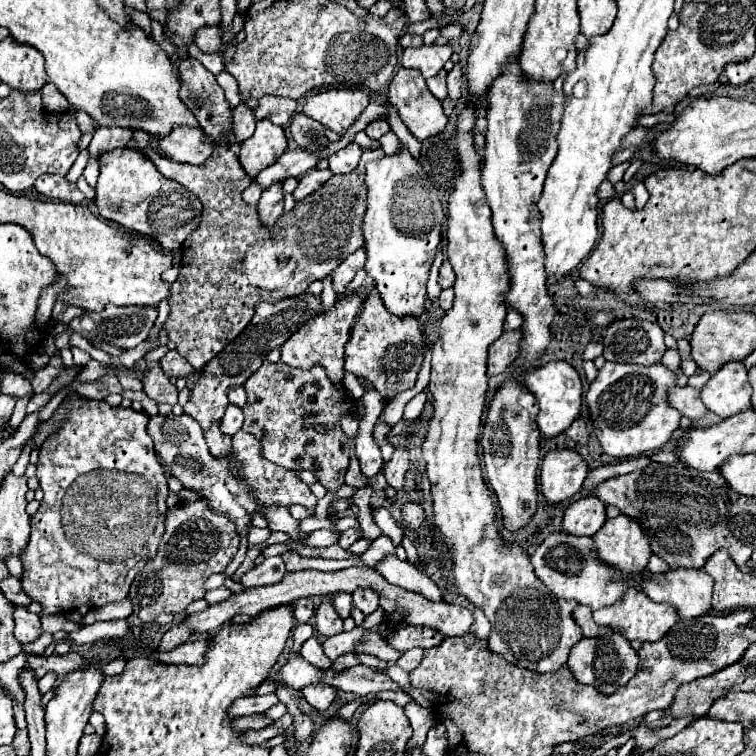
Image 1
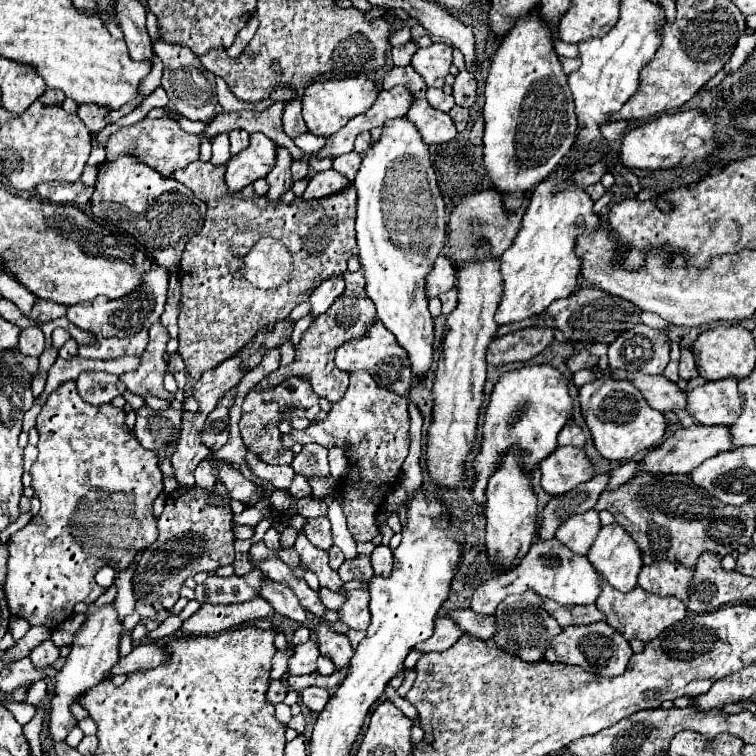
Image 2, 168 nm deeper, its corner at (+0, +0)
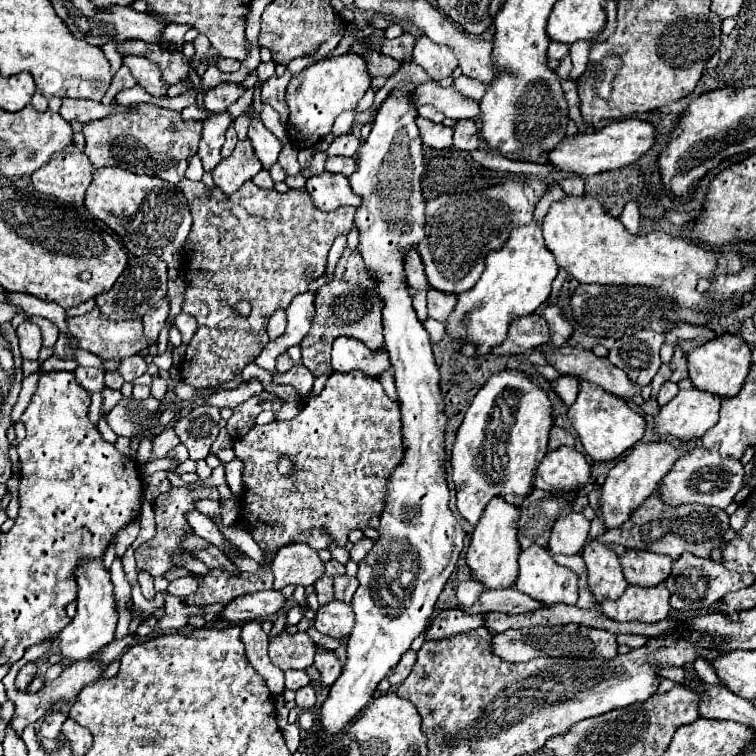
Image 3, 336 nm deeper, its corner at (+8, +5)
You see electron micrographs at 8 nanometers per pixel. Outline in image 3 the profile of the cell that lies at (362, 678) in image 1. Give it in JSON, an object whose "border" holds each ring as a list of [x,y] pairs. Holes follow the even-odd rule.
{"border":[[[288,670],[288,672],[284,672],[284,676],[286,676],[286,690],[298,690],[298,688],[310,684],[308,674],[302,670]]]}

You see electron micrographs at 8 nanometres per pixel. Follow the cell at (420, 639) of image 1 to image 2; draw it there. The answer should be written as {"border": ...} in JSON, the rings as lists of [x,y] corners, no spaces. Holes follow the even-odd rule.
{"border":[[[436,617],[434,621],[434,633],[430,639],[418,643],[414,649],[416,651],[422,651],[422,653],[430,653],[430,651],[444,651],[448,647],[452,647],[458,639],[462,637],[462,631],[460,627],[456,627],[452,623],[452,619],[448,617]]]}

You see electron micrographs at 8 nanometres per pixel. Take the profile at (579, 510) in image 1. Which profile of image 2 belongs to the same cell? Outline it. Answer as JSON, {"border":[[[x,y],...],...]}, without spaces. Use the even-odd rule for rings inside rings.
{"border":[[[588,509],[586,513],[578,513],[568,517],[556,531],[556,539],[560,539],[572,551],[586,555],[590,545],[594,543],[600,531],[600,517],[596,509]]]}

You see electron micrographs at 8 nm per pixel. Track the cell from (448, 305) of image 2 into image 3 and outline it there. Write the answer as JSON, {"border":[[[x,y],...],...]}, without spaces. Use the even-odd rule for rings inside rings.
{"border":[[[428,288],[428,316],[444,322],[448,314],[452,312],[452,306],[456,306],[456,296],[454,294],[440,294],[440,290]]]}

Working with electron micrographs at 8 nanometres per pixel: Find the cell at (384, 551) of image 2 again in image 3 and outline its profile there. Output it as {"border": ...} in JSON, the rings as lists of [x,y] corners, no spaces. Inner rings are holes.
{"border":[[[362,538],[358,544],[354,544],[354,548],[350,550],[350,558],[354,560],[354,562],[360,562],[366,554],[368,554],[368,550],[372,548],[372,540],[368,540],[368,538]]]}

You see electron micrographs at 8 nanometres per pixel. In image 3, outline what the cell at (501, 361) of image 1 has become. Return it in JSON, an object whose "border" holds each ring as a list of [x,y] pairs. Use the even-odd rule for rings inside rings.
{"border":[[[530,314],[524,318],[516,318],[516,322],[512,322],[506,342],[502,346],[498,346],[496,350],[492,350],[492,354],[494,356],[524,354],[546,342],[550,342],[550,332],[548,332],[548,324],[546,324],[544,316]]]}

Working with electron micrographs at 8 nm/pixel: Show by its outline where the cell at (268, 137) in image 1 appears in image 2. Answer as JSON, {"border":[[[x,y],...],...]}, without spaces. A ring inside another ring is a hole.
{"border":[[[252,133],[250,145],[234,155],[226,167],[226,183],[230,191],[240,191],[242,187],[266,177],[276,163],[278,145],[264,133]]]}

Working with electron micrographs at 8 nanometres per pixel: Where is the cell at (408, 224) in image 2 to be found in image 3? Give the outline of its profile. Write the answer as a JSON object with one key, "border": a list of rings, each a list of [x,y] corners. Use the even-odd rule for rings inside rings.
{"border":[[[414,82],[398,84],[390,90],[388,98],[378,108],[376,120],[372,124],[372,132],[358,154],[356,172],[348,178],[352,190],[362,198],[362,206],[356,210],[356,226],[360,230],[360,254],[368,270],[372,270],[378,278],[378,294],[384,298],[384,338],[386,352],[394,368],[396,392],[402,410],[402,446],[404,456],[400,464],[392,470],[388,482],[388,494],[384,498],[384,510],[380,514],[378,540],[374,540],[372,550],[358,564],[358,590],[352,600],[352,610],[356,616],[356,626],[348,638],[348,662],[342,668],[340,678],[330,688],[326,702],[320,708],[320,724],[326,734],[340,734],[344,726],[372,700],[378,682],[390,676],[400,660],[400,656],[410,648],[412,640],[420,636],[434,612],[436,600],[450,578],[456,560],[464,548],[464,532],[448,508],[450,494],[446,484],[446,452],[444,452],[444,398],[440,392],[440,372],[434,362],[430,336],[426,328],[418,322],[416,312],[412,308],[412,298],[408,286],[404,282],[404,254],[410,248],[416,248],[416,242],[424,238],[424,198],[420,188],[420,176],[424,170],[422,142],[416,126],[418,110],[414,106],[416,94]]]}

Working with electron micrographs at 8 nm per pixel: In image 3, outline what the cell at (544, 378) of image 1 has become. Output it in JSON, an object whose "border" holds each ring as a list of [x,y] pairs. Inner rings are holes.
{"border":[[[504,370],[480,388],[474,396],[452,448],[452,482],[456,486],[456,508],[472,524],[480,520],[486,504],[500,496],[504,500],[526,498],[532,492],[532,478],[546,456],[552,408],[544,390],[522,372]]]}

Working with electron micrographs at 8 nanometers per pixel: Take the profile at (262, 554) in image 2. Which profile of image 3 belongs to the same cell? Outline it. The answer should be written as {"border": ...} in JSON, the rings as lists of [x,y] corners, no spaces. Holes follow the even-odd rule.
{"border":[[[202,499],[195,503],[195,507],[203,514],[216,516],[221,520],[220,502],[208,499]]]}

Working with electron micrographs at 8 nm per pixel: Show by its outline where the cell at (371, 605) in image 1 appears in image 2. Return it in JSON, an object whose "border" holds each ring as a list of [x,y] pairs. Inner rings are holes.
{"border":[[[352,591],[352,595],[346,595],[344,607],[338,611],[340,619],[350,629],[368,629],[370,623],[370,611],[368,611],[368,591]]]}

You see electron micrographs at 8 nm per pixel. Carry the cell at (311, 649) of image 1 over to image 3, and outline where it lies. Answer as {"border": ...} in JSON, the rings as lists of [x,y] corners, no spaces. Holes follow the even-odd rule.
{"border":[[[296,632],[296,634],[282,634],[276,638],[270,638],[270,646],[268,646],[268,656],[270,662],[274,666],[278,666],[280,670],[306,670],[308,666],[314,664],[314,650],[312,646],[316,646],[312,642],[312,638],[306,632]]]}

